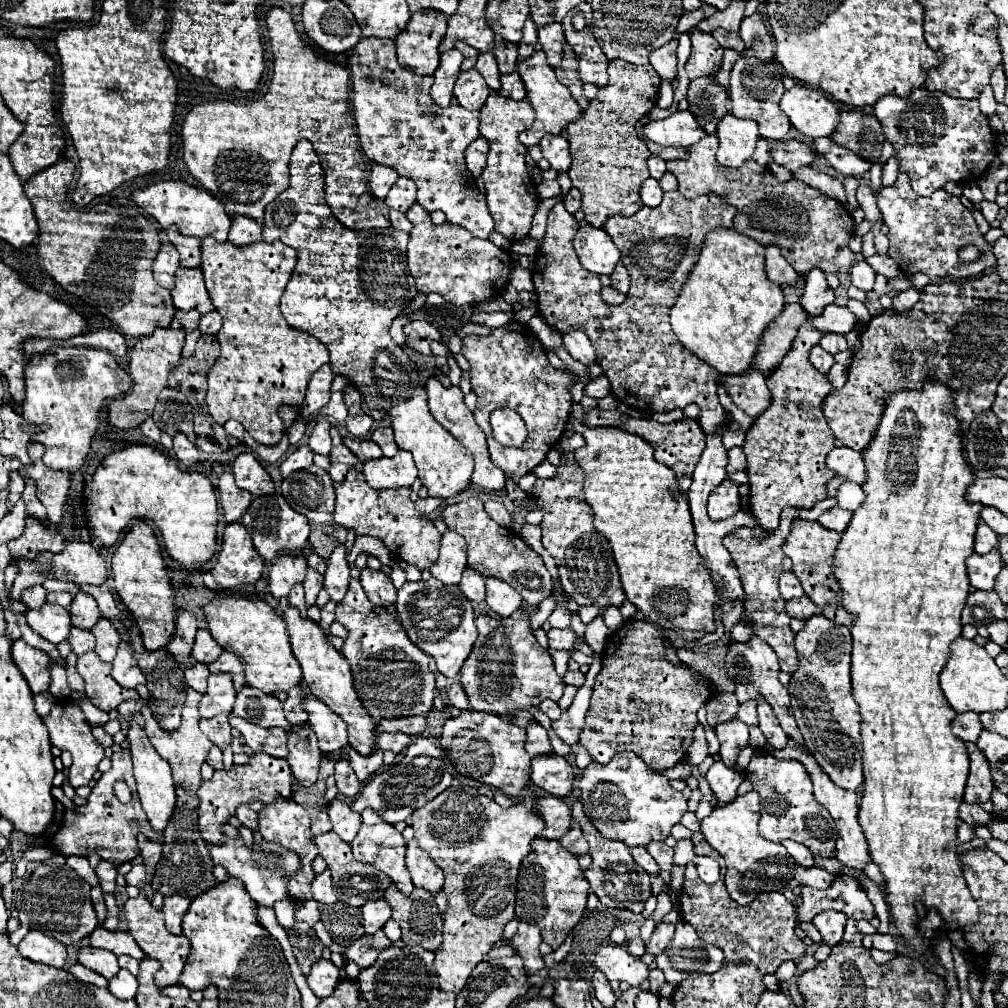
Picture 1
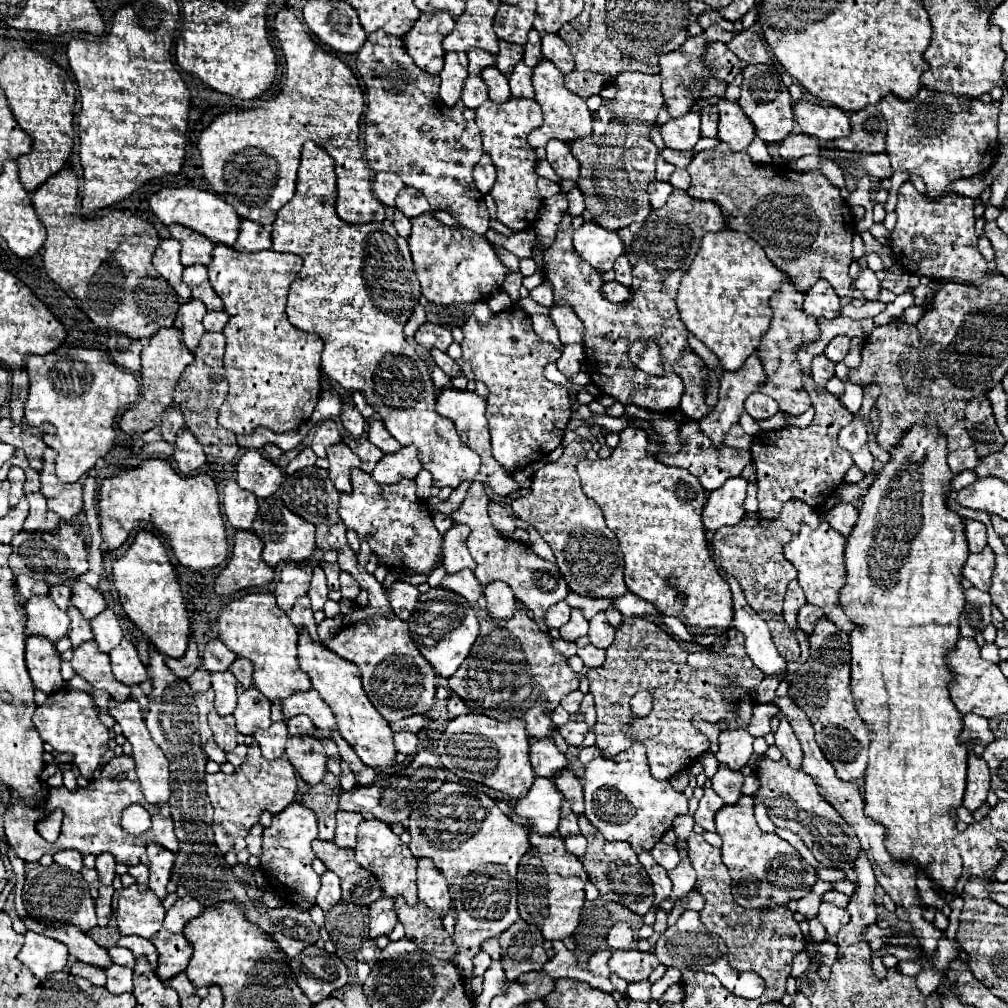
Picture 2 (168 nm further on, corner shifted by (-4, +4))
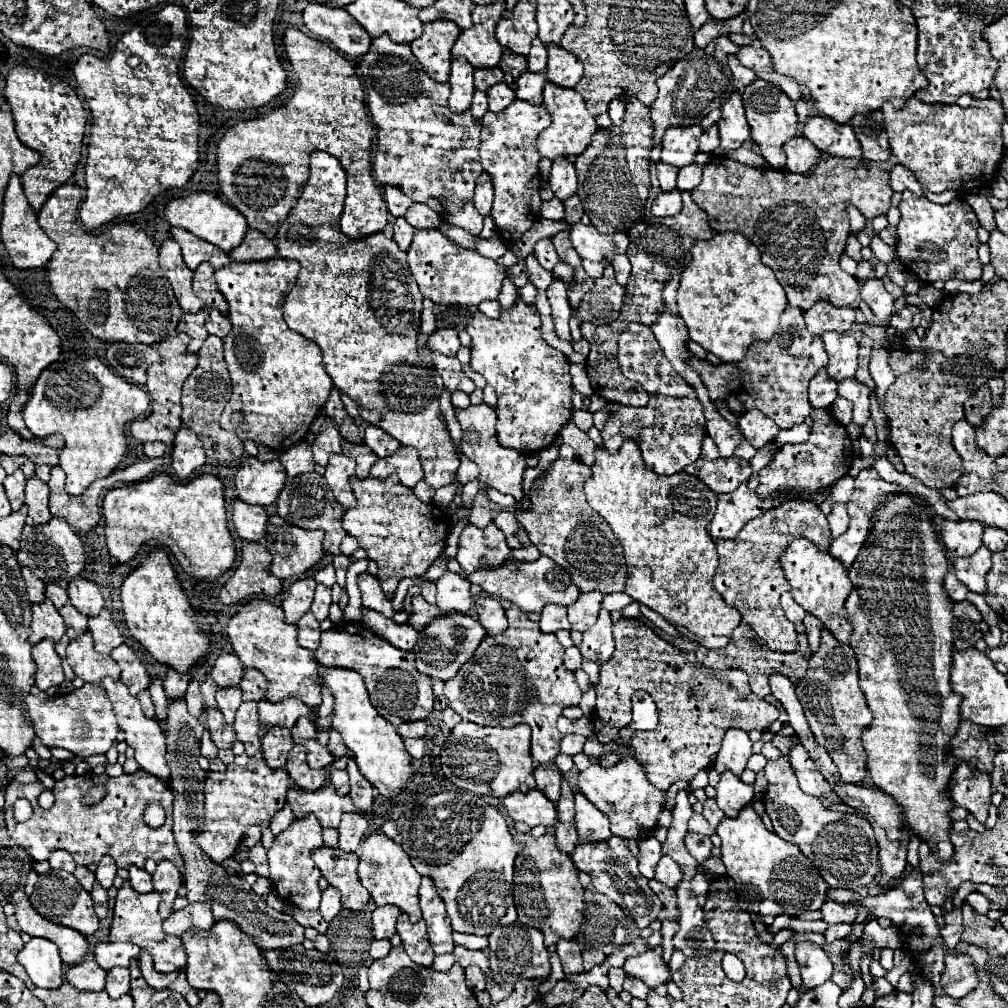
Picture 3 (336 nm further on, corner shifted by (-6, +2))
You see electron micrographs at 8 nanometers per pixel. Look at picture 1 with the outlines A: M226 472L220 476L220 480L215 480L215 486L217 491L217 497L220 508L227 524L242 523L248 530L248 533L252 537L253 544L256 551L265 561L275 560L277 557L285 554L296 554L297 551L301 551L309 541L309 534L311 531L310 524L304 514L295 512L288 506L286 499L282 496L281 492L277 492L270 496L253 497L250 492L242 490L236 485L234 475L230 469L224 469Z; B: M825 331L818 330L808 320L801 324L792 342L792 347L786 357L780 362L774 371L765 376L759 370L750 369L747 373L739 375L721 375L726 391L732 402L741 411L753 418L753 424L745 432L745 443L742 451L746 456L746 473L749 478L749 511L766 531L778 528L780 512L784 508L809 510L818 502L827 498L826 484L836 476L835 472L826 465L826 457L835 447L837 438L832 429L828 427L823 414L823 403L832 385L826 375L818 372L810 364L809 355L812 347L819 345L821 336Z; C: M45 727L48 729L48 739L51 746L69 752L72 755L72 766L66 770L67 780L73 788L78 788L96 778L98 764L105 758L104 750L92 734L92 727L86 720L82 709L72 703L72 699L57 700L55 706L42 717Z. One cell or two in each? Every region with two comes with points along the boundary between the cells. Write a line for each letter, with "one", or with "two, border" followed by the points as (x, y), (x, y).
A: two, border (253, 497), (239, 519), (240, 522)
B: two, border (766, 376), (765, 384), (770, 392), (770, 402), (767, 408), (753, 419)
C: one

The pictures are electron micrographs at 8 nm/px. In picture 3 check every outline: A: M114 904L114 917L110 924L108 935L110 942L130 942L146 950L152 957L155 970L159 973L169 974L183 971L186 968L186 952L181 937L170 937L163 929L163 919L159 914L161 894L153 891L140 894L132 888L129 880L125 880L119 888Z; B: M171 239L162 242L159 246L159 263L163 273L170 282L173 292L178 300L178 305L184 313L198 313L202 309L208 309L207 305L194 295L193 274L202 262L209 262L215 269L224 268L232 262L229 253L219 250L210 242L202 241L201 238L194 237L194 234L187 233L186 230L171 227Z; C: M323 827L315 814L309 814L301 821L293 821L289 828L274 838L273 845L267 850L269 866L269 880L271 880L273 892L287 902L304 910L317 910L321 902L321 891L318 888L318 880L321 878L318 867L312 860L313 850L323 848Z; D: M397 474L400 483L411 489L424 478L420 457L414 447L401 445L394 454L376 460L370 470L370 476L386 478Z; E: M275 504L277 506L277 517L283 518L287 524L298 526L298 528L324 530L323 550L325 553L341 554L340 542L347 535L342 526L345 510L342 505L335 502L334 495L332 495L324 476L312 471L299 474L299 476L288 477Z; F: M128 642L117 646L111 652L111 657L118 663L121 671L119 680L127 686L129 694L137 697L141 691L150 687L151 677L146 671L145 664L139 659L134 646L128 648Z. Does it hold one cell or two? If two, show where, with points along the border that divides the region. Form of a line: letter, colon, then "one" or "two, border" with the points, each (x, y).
A: one
B: two, border (172, 237), (180, 248), (183, 261), (193, 271)
C: one
D: one
E: one
F: one

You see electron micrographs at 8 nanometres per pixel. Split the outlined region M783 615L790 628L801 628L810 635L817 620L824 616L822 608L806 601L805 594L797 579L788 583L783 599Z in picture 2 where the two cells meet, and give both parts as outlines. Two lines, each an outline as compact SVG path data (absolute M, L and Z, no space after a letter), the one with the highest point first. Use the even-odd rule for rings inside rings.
M797 579L788 583L786 595L783 599L783 615L790 628L797 628L797 613L806 603L805 594Z
M806 602L801 606L800 610L798 610L797 628L801 628L802 631L810 635L817 620L822 618L824 615L825 614L824 611L822 611L822 608Z

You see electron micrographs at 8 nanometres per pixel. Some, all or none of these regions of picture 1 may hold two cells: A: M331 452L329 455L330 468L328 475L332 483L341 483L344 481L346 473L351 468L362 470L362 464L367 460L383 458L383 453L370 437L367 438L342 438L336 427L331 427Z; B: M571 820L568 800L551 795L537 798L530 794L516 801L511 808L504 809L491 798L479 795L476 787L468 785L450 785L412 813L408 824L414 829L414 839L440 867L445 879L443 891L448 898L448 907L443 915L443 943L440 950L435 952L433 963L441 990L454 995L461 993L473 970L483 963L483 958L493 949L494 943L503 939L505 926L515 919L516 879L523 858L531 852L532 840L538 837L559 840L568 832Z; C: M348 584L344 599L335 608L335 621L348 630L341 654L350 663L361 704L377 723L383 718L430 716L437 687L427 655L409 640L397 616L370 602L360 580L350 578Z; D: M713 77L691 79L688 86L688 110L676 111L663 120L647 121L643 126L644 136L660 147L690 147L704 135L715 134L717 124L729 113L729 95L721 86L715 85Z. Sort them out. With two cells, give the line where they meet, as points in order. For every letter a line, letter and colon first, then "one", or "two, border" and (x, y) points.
A: two, border (343, 439), (343, 443), (361, 464)
B: two, border (536, 797), (532, 809), (543, 822), (541, 836)
C: one
D: two, border (688, 110), (696, 122), (706, 134)

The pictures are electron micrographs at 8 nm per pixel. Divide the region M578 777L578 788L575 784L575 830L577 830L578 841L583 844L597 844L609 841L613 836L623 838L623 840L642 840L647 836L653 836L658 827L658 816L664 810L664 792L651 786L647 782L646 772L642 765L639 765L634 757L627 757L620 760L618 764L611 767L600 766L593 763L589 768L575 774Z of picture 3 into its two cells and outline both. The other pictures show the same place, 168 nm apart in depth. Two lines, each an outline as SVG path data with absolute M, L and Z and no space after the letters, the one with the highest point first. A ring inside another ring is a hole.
M625 756L618 764L611 767L593 763L586 770L576 773L575 776L578 777L578 788L575 784L576 792L583 794L591 805L596 806L607 816L613 836L626 841L642 840L647 836L653 836L658 827L658 816L665 809L665 791L658 790L647 782L646 772L634 757Z
M575 793L575 830L578 841L583 844L597 844L609 841L613 837L610 829L610 821L600 812L596 806L591 805L583 794Z

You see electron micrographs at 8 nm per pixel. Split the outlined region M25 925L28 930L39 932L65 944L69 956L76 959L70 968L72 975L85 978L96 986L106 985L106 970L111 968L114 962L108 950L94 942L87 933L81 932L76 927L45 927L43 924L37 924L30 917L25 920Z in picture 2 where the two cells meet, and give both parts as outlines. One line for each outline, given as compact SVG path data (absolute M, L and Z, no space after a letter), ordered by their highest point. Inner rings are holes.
M30 917L25 920L25 925L28 930L39 932L65 944L69 956L73 956L76 961L98 966L104 971L114 965L108 950L99 946L87 933L81 932L76 927L49 928L37 924Z
M76 961L70 968L70 973L89 980L96 986L105 986L107 982L106 971L98 966L92 966L84 962Z

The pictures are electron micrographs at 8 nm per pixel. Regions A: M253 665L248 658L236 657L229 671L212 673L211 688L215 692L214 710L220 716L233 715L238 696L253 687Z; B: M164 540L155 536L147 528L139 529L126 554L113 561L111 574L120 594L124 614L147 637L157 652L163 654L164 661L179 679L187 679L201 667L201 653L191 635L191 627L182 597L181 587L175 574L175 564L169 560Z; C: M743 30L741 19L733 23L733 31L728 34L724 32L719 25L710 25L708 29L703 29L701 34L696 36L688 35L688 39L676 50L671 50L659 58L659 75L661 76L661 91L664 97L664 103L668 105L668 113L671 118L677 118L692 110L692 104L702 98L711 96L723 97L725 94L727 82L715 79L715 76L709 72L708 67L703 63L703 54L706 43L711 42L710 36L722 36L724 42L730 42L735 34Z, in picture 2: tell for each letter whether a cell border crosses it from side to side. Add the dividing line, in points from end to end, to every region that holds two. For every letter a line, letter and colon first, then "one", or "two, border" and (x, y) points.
A: two, border (228, 671), (235, 677), (236, 693), (238, 695)
B: two, border (191, 635), (187, 640), (185, 652), (179, 657), (163, 655)
C: one

